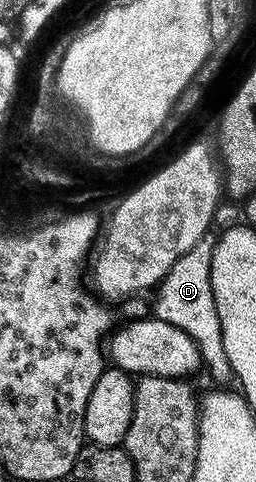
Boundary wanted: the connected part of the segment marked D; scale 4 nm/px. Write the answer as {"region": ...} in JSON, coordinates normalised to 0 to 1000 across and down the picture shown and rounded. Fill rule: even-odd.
{"region":[[[813,481],[750,517],[715,525],[676,548],[676,556],[637,577],[617,595],[613,622],[598,627],[602,654],[715,683],[777,718],[801,772],[824,780],[836,799],[879,801],[914,786],[906,757],[895,755],[871,714],[859,658],[848,654],[848,631],[832,616],[828,535],[844,510],[844,488]]]}

